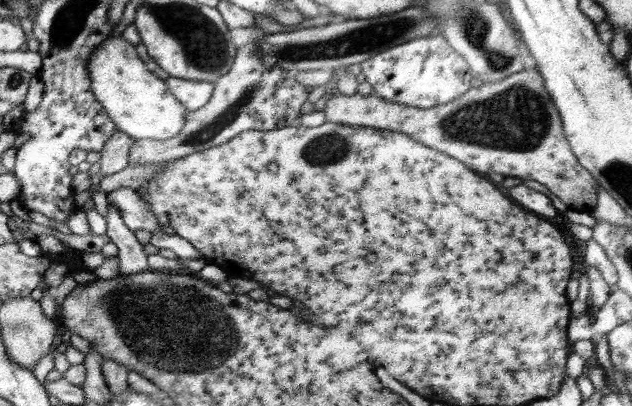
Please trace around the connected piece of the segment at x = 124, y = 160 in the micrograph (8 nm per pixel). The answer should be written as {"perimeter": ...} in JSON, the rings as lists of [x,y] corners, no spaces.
{"perimeter":[[[115,130],[113,136],[105,142],[104,148],[100,151],[101,158],[98,164],[103,176],[110,176],[128,166],[129,152],[135,141],[125,132]]]}

